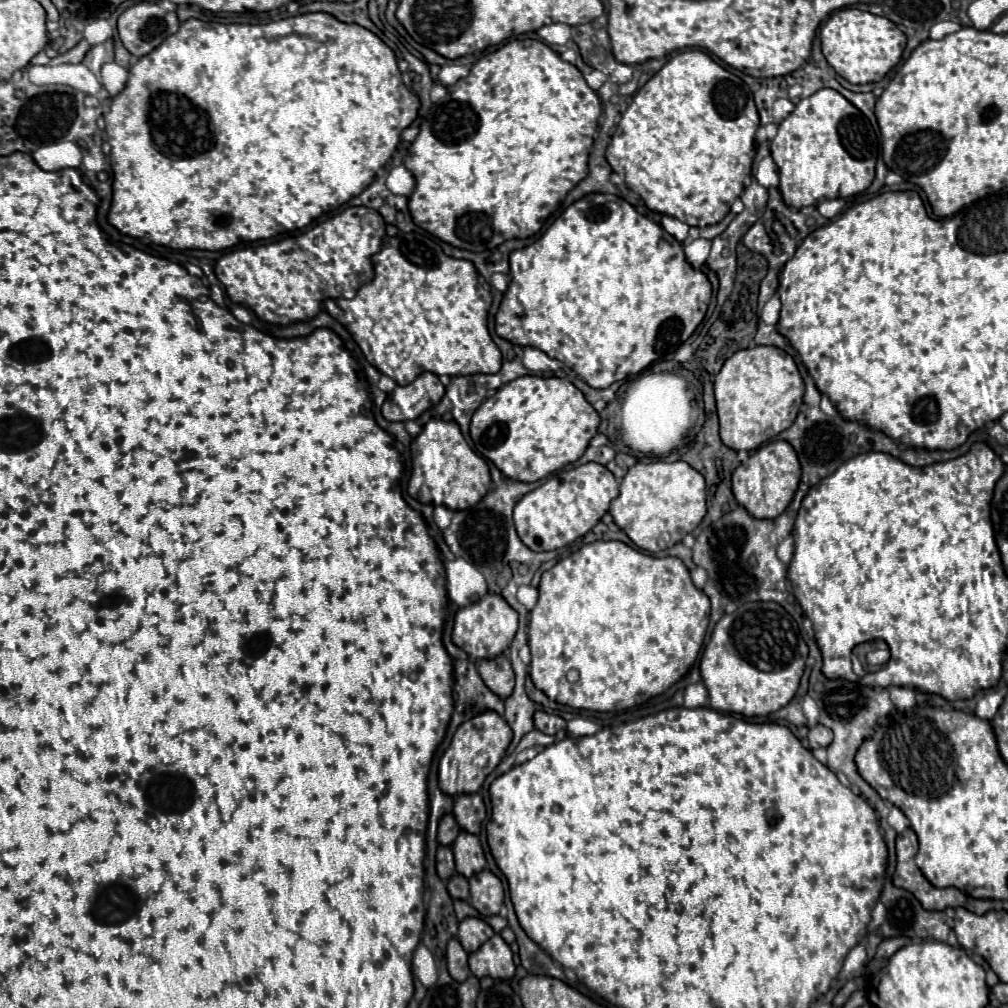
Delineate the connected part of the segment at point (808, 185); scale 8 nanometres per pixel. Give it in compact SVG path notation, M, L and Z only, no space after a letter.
M823 88L809 98L803 98L795 110L779 124L777 136L771 142L771 156L779 168L779 192L783 196L783 202L797 210L805 206L817 206L823 200L851 198L865 192L875 178L877 154L879 144L871 122L849 100L831 88Z

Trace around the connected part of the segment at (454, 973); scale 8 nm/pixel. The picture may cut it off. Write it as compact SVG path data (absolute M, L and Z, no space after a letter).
M453 938L447 946L447 968L453 980L463 982L469 978L469 954L463 950L463 946Z

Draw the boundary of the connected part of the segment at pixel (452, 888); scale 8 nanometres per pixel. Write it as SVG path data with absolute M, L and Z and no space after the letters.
M453 874L447 882L447 892L453 900L467 900L469 898L469 886L467 880L459 874Z

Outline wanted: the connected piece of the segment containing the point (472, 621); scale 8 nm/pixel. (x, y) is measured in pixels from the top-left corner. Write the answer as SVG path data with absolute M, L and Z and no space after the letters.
M485 594L479 602L461 608L455 616L453 644L463 648L473 660L483 660L483 656L499 656L505 652L517 632L517 612L497 594Z

